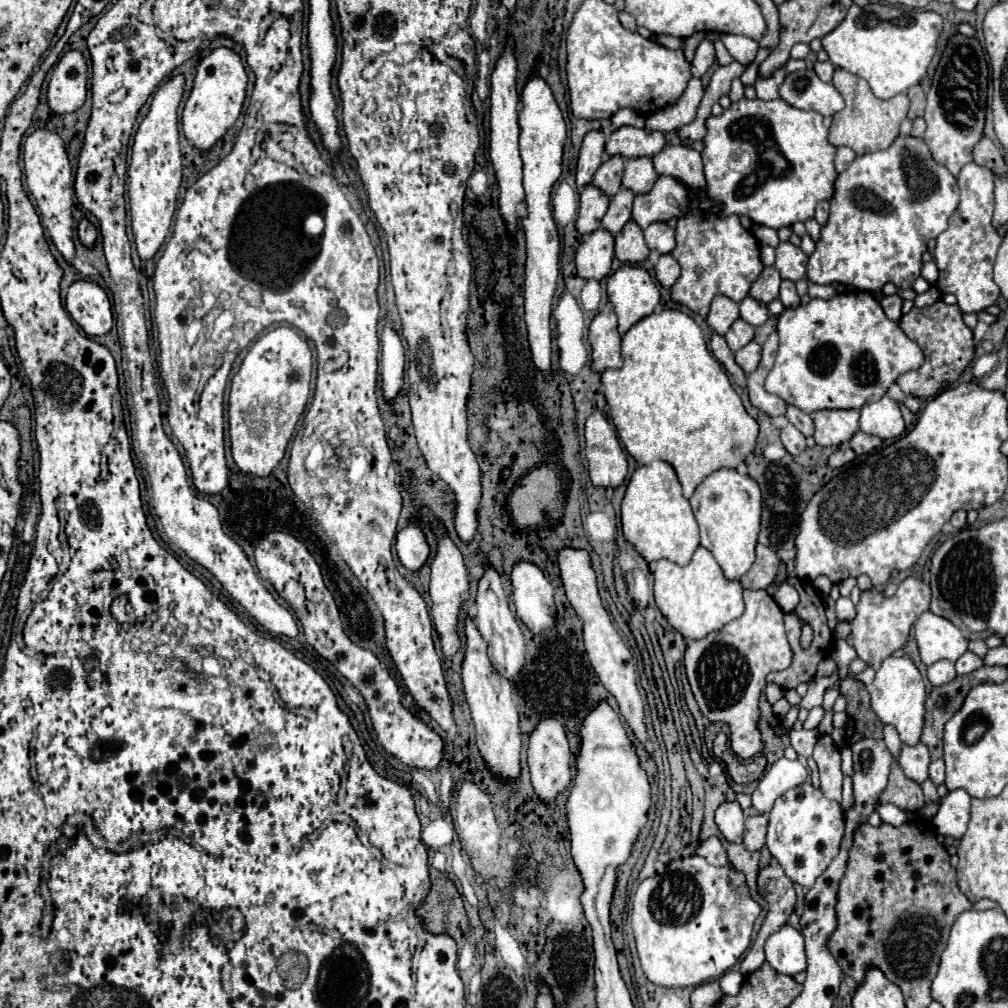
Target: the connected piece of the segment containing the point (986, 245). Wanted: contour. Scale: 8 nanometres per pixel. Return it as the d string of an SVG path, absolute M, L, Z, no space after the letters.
M966 163L958 175L958 185L960 185L960 205L952 213L948 229L942 231L936 239L934 261L940 271L936 287L942 293L956 295L962 313L980 313L986 311L990 305L996 305L1000 297L1000 289L992 279L992 265L1002 241L996 229L992 229L992 211L994 211L992 171L976 163Z

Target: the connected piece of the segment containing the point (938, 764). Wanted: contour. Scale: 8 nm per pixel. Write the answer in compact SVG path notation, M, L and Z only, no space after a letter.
M936 759L930 763L930 779L940 785L944 783L944 761L942 759Z

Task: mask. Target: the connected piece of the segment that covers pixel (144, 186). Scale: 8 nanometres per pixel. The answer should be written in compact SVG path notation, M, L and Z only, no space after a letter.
M174 75L166 79L154 93L150 109L142 119L130 155L128 167L128 197L130 197L130 225L136 241L136 249L142 261L148 261L156 255L164 243L172 217L176 211L176 201L180 183L182 183L182 159L178 129L178 105L184 93L184 75Z

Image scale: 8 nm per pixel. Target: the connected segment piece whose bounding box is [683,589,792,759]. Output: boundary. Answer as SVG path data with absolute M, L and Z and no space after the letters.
M744 589L746 611L716 633L692 641L683 658L692 693L704 717L730 727L730 747L740 759L752 759L762 751L764 741L758 729L758 697L770 671L782 671L792 665L792 649L786 641L782 609L766 591Z

